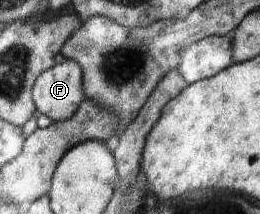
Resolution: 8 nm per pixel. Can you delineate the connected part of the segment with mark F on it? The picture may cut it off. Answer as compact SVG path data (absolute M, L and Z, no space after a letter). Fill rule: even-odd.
M66 59L61 64L55 64L49 70L38 76L33 86L33 101L38 105L40 114L49 116L53 122L66 121L84 102L83 98L84 72L78 61Z

